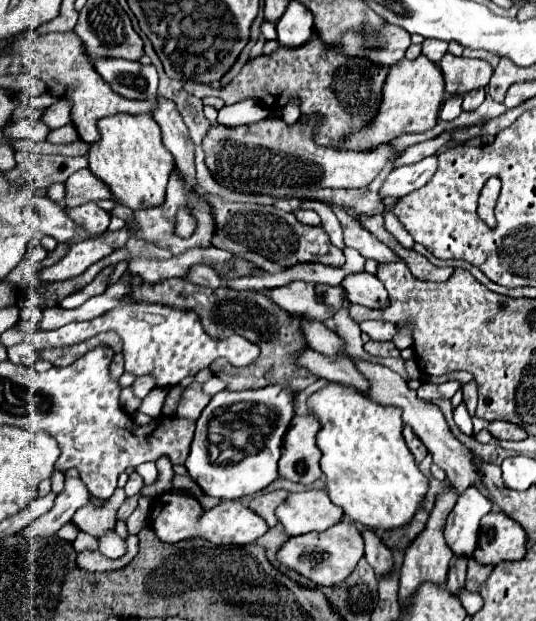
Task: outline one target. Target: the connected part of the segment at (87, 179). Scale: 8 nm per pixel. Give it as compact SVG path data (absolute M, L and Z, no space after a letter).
M85 168L85 170L77 170L75 174L71 174L65 182L67 186L67 196L65 196L65 204L69 208L73 206L81 206L85 202L97 202L103 198L111 198L111 190L105 182L97 180L95 174Z

